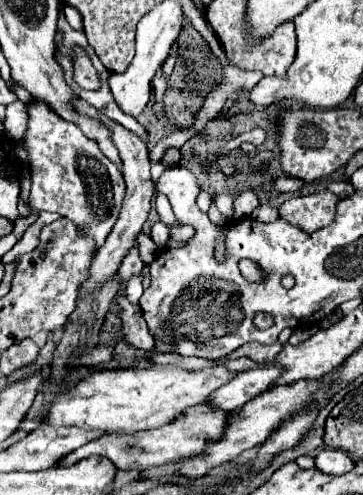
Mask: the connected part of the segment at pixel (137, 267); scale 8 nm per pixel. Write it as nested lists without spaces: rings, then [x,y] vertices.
[[[134,242],[134,246],[128,250],[128,254],[124,256],[124,260],[122,260],[122,266],[120,266],[120,276],[122,276],[122,284],[120,284],[120,290],[118,290],[118,294],[122,294],[124,290],[126,290],[126,280],[128,280],[128,276],[132,276],[132,274],[138,274],[140,270],[144,268],[144,262],[140,260],[140,254],[138,254],[138,242]]]

